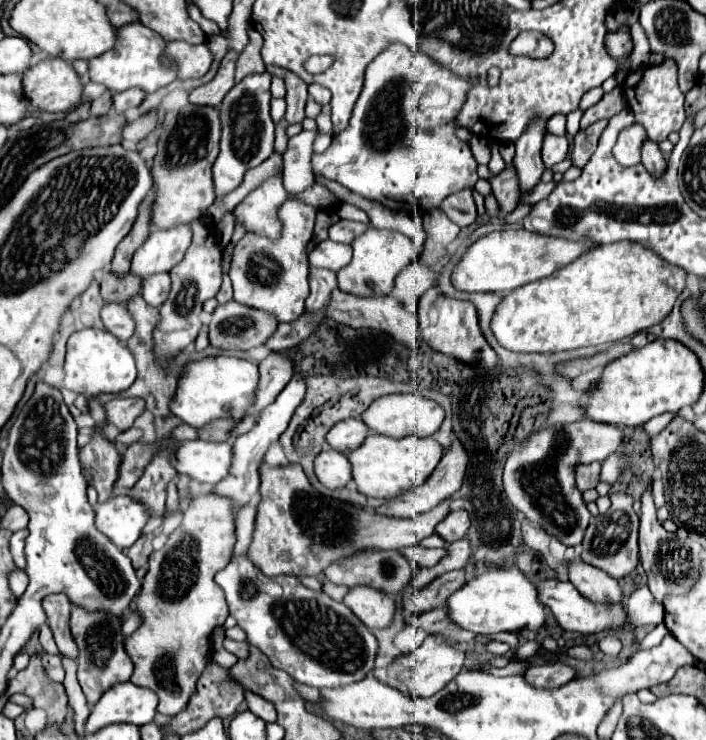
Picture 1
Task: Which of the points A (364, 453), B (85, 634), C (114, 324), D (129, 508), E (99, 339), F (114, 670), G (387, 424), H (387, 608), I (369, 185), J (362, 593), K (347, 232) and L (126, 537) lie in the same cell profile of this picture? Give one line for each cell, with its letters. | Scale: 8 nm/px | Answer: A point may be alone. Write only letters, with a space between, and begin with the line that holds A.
A
B F
C
D L
E
G
H J
I
K

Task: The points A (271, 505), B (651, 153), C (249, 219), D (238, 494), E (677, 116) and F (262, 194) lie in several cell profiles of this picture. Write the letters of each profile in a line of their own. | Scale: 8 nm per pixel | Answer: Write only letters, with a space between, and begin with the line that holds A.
A
B
C F
D
E

